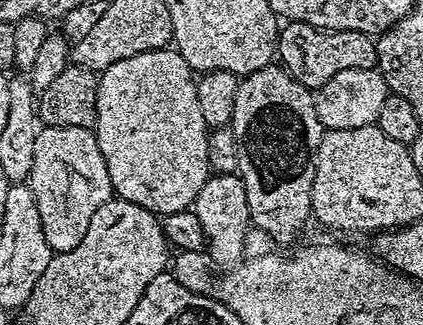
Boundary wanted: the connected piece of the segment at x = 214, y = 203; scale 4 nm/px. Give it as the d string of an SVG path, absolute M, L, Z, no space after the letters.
M212 173L205 180L205 184L201 184L201 192L197 192L193 209L203 229L210 261L216 267L223 266L219 268L230 268L236 265L244 257L243 245L247 242L247 226L249 230L252 225L249 196L245 196L243 179L238 173Z

